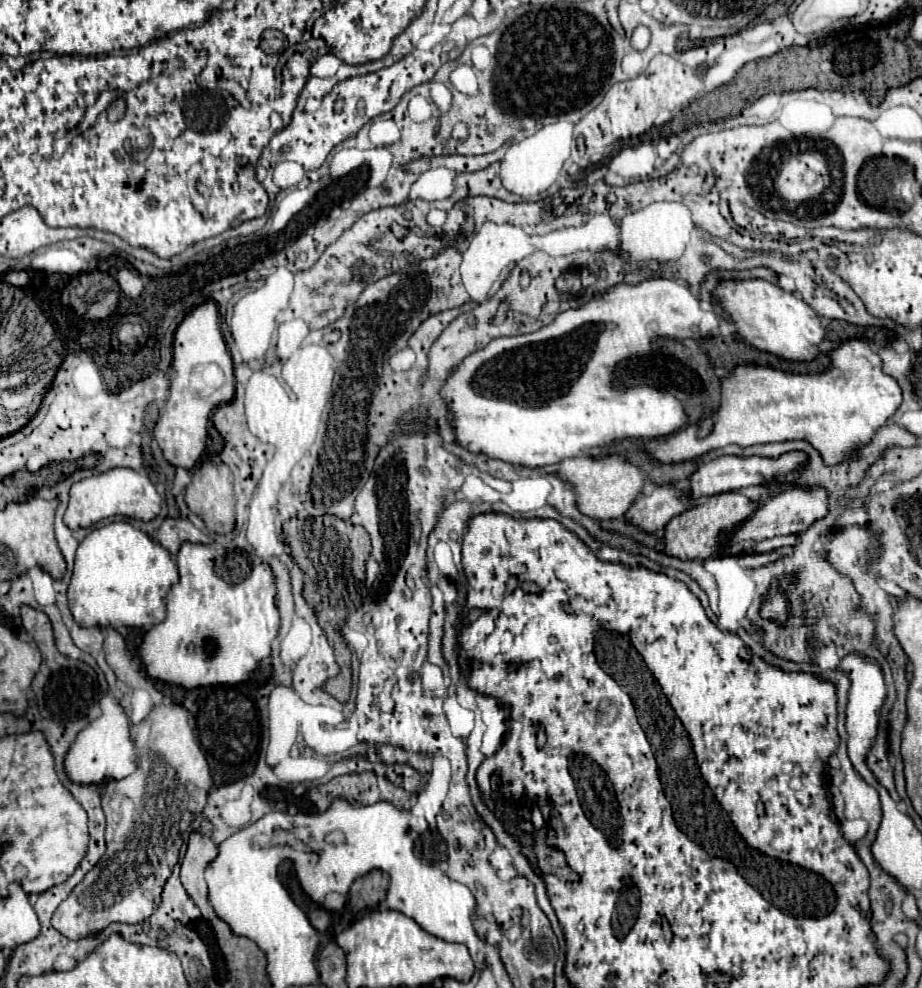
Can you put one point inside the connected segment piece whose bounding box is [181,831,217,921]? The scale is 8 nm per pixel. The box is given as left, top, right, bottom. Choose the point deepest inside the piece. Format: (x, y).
(200, 850)

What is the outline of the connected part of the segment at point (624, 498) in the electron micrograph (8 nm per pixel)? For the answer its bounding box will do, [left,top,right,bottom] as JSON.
[557,455,649,519]

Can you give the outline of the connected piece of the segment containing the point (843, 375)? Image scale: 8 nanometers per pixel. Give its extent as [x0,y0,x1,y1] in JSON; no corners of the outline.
[647,339,903,465]

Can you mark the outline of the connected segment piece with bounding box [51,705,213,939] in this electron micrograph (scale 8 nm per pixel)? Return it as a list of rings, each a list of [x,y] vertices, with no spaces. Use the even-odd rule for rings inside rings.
[[[157,705],[151,715],[139,723],[131,725],[131,737],[137,745],[137,771],[121,781],[109,779],[101,803],[107,817],[105,857],[83,877],[83,881],[69,893],[69,897],[57,907],[51,917],[51,925],[63,933],[67,939],[83,939],[89,933],[99,933],[109,923],[141,923],[149,919],[155,911],[155,899],[161,895],[163,883],[173,873],[179,861],[179,851],[183,845],[183,833],[193,823],[195,815],[205,807],[205,799],[211,787],[211,773],[203,751],[199,749],[193,729],[187,723],[187,709],[181,705]]]

